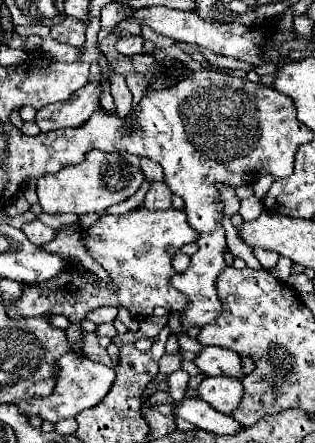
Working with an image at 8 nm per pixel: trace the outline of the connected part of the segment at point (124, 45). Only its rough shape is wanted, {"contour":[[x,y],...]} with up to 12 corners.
{"contour":[[123,36],[117,40],[115,50],[123,56],[143,52],[139,36]]}

